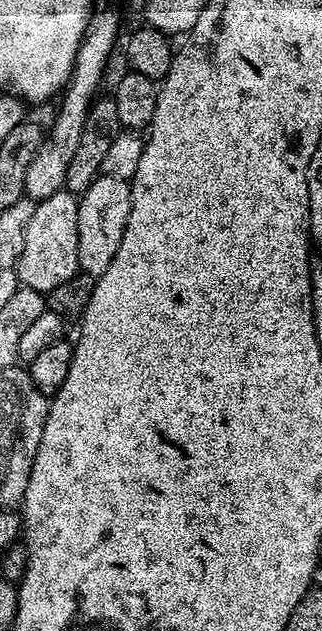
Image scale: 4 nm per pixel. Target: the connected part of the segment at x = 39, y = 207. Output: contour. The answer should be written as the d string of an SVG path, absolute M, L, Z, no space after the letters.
M69 191L49 194L49 198L38 201L33 210L33 218L29 218L29 226L25 226L25 246L19 259L19 283L22 287L32 288L44 294L52 292L57 286L75 280L79 272L77 258L77 210L79 196Z

